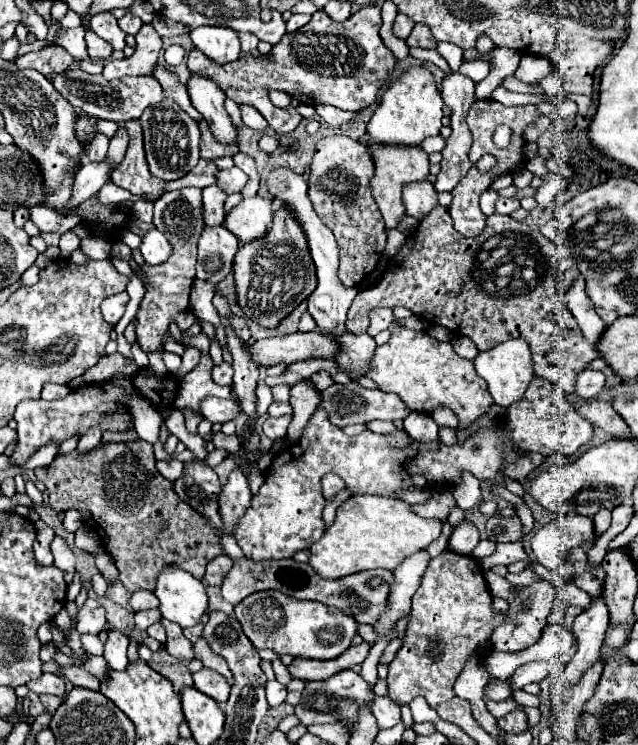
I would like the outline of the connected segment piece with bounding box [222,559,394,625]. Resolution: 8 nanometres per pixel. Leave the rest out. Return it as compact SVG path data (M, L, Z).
M240 559L238 563L234 563L234 567L230 569L230 573L222 583L222 597L228 603L238 605L244 597L256 591L278 589L296 599L312 599L312 601L322 601L324 605L330 605L330 607L338 607L346 615L354 617L356 623L374 625L374 621L378 621L378 617L386 611L386 601L390 599L392 583L394 583L394 573L388 569L370 569L356 575L340 577L338 581L326 581L324 577L318 577L308 563L298 563L294 559L264 561L264 563Z

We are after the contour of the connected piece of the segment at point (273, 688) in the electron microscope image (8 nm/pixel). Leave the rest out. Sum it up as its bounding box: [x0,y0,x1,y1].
[266,681,288,707]

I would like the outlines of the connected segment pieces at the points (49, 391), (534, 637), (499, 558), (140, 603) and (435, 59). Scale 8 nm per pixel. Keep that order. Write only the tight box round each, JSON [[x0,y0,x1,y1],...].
[[42,383,70,401],[486,571,556,651],[480,541,528,571],[130,591,159,611],[409,48,450,75]]

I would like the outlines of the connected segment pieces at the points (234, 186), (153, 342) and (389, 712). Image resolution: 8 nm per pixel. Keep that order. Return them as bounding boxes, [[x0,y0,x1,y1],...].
[[216,167,248,195],[136,189,204,351],[372,697,400,729]]

